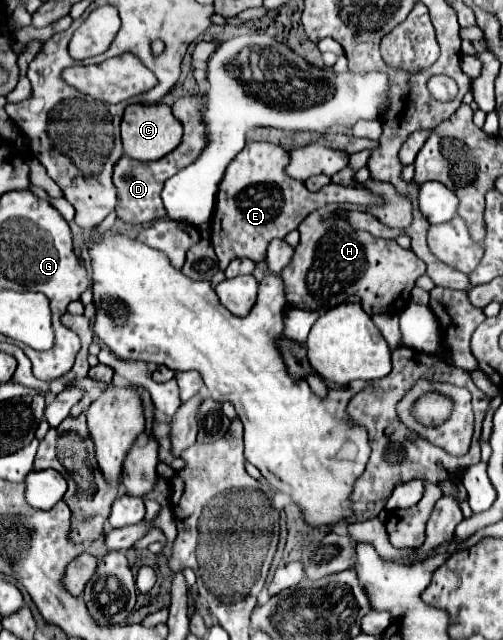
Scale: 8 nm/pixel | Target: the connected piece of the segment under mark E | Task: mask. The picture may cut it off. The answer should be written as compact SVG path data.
M247 142L245 148L237 154L237 158L227 166L223 182L219 184L219 194L215 202L215 214L213 214L213 234L211 234L211 244L215 248L215 254L219 258L219 268L225 270L227 264L235 258L249 258L253 262L265 260L267 254L267 244L273 238L285 238L291 230L295 230L301 220L311 214L313 210L327 206L327 204L377 204L379 198L375 198L371 192L363 188L345 188L337 184L329 184L317 192L309 192L307 186L295 178L287 178L287 162L289 162L289 152L283 150L277 144L271 142Z

